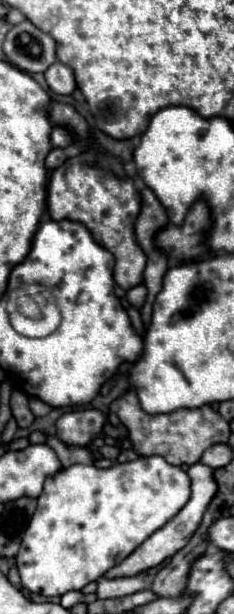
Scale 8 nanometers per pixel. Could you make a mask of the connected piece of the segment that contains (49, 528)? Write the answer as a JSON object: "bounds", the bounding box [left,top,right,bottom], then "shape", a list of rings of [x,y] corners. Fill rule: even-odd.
{"bounds":[16,455,190,597],"shape":[[[160,455],[138,457],[128,463],[98,469],[94,465],[72,465],[48,477],[38,497],[38,509],[22,537],[16,555],[16,567],[22,587],[44,597],[60,597],[66,591],[80,591],[84,585],[98,581],[110,567],[126,559],[142,541],[166,525],[190,499],[190,477],[182,467],[166,463]]]}

